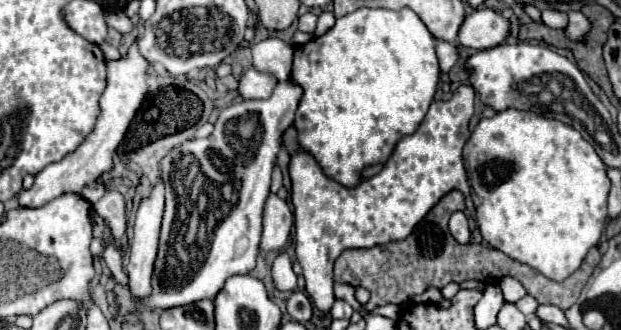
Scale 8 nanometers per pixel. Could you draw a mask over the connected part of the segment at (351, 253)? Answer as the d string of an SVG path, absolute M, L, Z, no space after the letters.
M454 189L454 191L446 193L432 207L428 217L424 217L416 225L412 235L408 235L406 239L388 243L388 245L376 245L370 249L346 249L334 263L334 279L340 283L346 283L346 285L352 285L352 287L368 289L370 301L364 305L364 311L368 311L368 313L374 311L376 307L388 305L388 303L402 305L410 297L422 295L430 287L442 289L450 281L462 283L466 279L478 279L484 283L498 283L506 275L518 279L524 285L524 289L528 291L528 295L532 295L538 303L550 303L564 311L576 303L582 287L586 285L588 277L592 275L592 269L602 259L600 249L592 247L590 253L586 255L584 263L580 265L580 269L570 279L566 279L562 283L550 281L542 273L532 269L530 265L514 261L494 247L474 245L474 243L468 243L468 245L458 243L448 231L448 219L458 209L456 205L464 205L464 195Z

